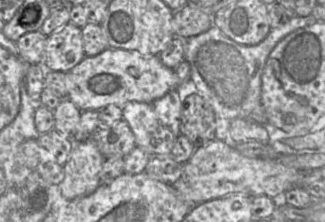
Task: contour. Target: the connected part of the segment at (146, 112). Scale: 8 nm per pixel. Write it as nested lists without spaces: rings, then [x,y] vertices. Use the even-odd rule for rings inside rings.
[[[181,85],[163,97],[150,102],[128,102],[122,107],[122,119],[127,122],[135,137],[136,146],[150,155],[170,155],[180,135],[181,102],[188,89]]]

